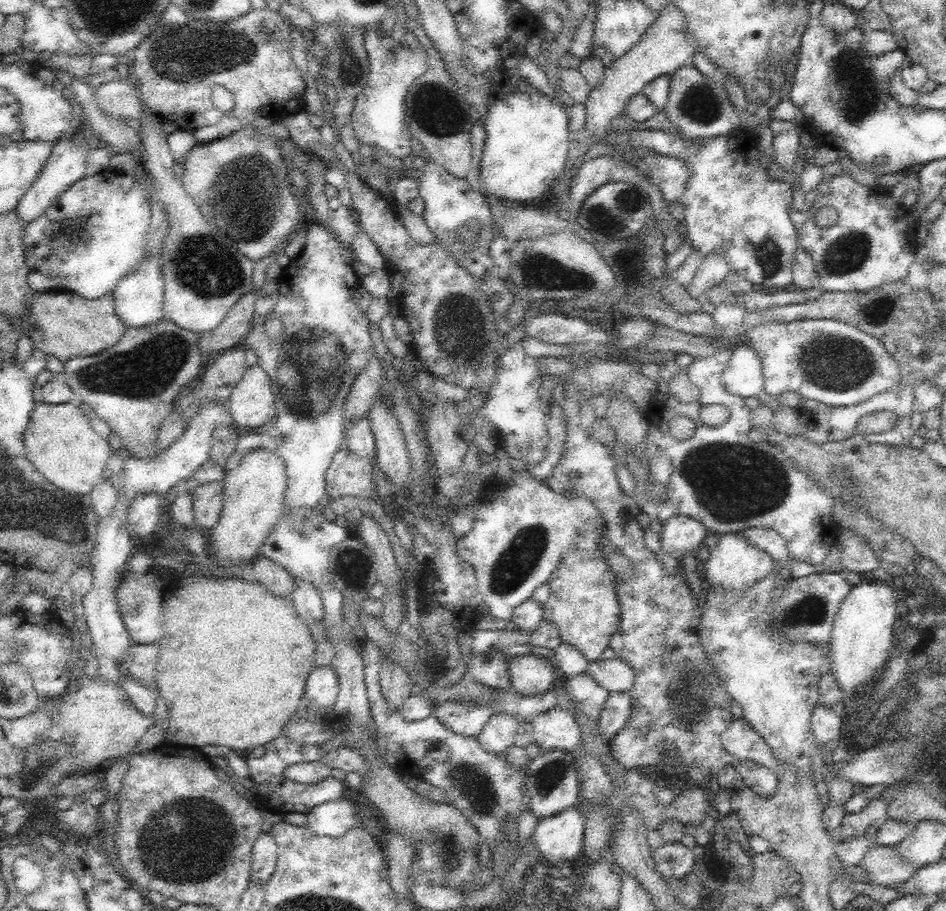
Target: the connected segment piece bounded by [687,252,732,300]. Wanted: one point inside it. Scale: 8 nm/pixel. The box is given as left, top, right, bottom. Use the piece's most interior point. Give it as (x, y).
(715, 267)

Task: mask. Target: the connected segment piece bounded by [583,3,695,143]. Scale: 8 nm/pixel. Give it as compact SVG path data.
M668 3L662 13L659 14L658 20L653 24L650 24L644 31L644 34L640 35L640 40L630 50L626 51L626 54L614 58L610 66L604 69L604 76L600 84L597 84L587 96L587 99L583 102L585 104L585 127L592 137L595 137L596 143L603 142L604 136L611 131L611 123L618 115L623 114L626 103L634 96L641 92L641 90L652 80L657 79L660 76L671 75L675 73L678 68L684 64L688 64L690 58L695 53L695 40L691 38L685 31L686 17L673 3Z

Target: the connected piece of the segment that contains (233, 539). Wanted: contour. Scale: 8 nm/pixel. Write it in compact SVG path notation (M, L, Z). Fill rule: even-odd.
M253 448L250 452L247 452L239 461L238 464L229 471L223 473L222 480L218 482L208 482L204 484L199 484L198 488L191 492L192 506L194 511L194 524L200 531L206 531L209 538L209 543L212 545L211 554L213 558L218 562L220 566L229 567L232 565L238 565L240 563L248 563L250 560L258 556L258 551L260 546L267 541L270 531L274 528L275 524L280 520L282 512L285 508L285 493L287 490L287 474L286 465L284 464L284 459L268 448Z

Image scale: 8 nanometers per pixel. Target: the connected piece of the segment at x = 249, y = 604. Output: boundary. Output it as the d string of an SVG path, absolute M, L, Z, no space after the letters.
M191 576L186 579L186 586L180 586L170 598L164 602L164 632L160 638L160 658L158 657L155 671L156 689L159 697L163 697L168 702L168 729L165 733L165 742L176 745L190 747L204 747L206 744L214 746L226 746L235 751L250 750L255 746L264 747L266 744L275 740L278 735L284 732L284 726L292 718L294 712L301 707L301 701L306 689L306 684L310 673L314 670L314 654L317 642L312 637L310 626L306 625L302 617L298 616L298 611L294 608L291 595L276 596L258 581L246 582L242 578L224 576Z

